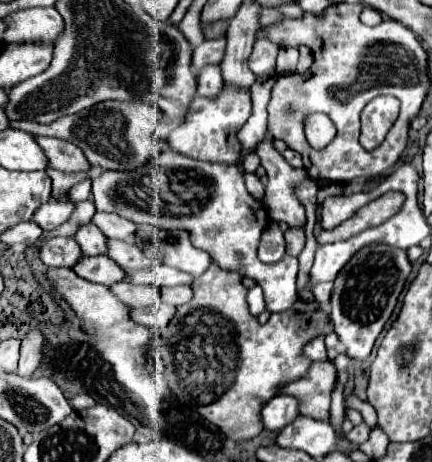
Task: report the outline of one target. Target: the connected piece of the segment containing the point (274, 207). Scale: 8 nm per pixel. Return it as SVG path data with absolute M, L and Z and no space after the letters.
M267 136L259 148L257 154L261 158L261 166L267 170L269 184L265 186L265 208L269 216L277 222L287 222L289 228L305 228L305 208L297 202L293 196L293 188L307 180L303 168L289 166L283 156L273 148L271 136Z

